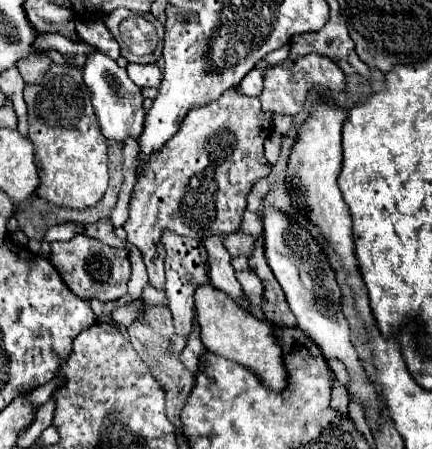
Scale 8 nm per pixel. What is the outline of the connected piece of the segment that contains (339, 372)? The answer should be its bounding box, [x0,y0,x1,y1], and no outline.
[327,359,351,387]

